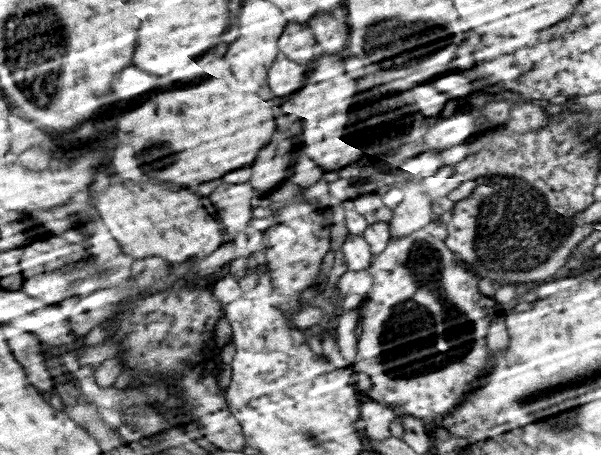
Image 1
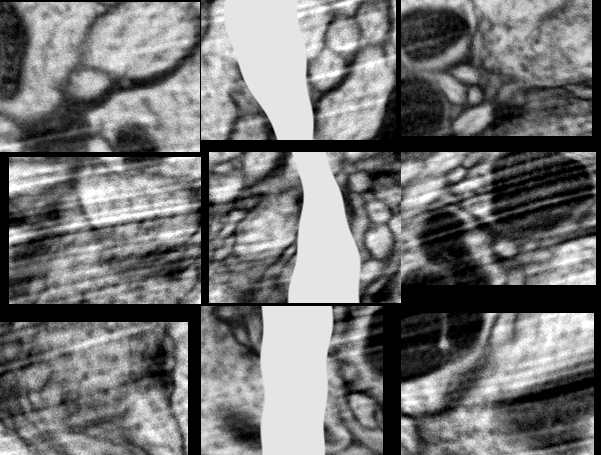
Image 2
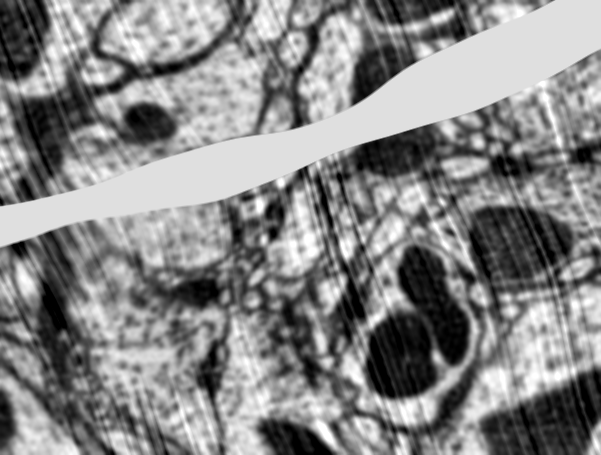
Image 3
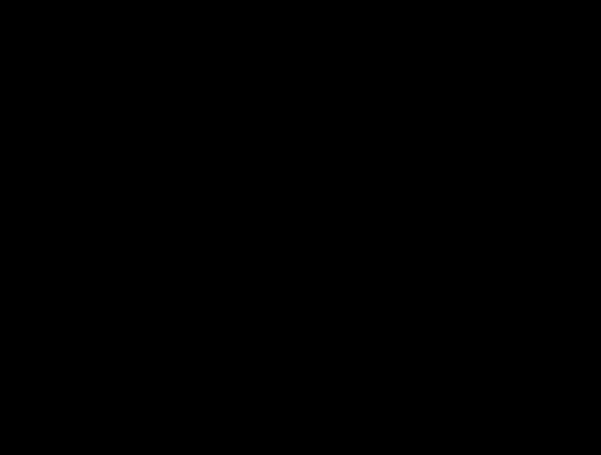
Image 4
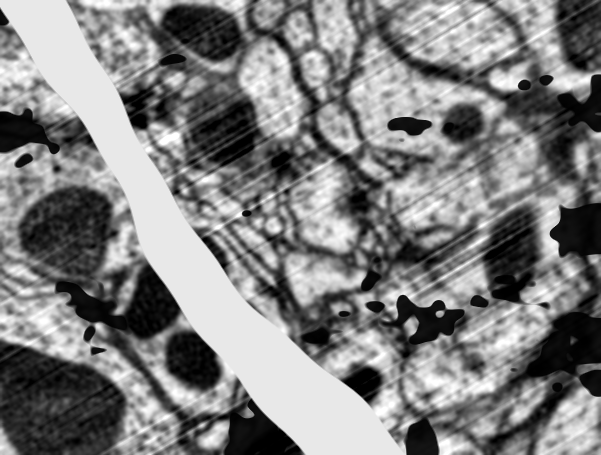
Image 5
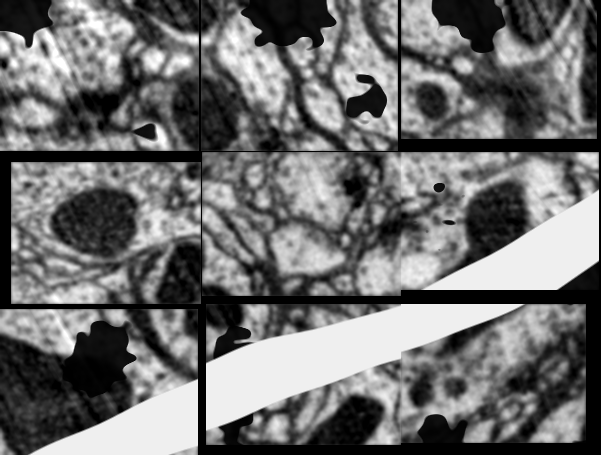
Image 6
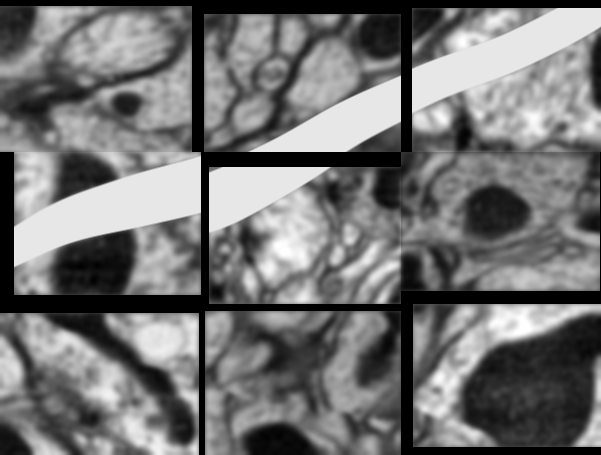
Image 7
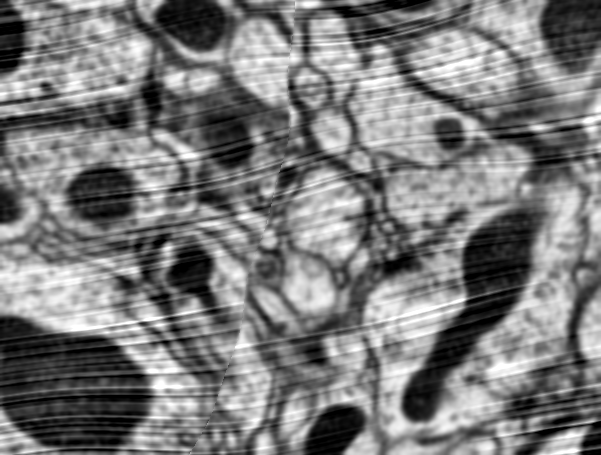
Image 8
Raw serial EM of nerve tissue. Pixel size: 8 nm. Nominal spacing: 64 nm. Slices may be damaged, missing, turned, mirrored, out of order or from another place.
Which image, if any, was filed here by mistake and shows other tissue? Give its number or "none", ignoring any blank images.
none

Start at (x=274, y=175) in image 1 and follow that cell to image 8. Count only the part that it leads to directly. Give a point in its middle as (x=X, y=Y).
(x=329, y=125)

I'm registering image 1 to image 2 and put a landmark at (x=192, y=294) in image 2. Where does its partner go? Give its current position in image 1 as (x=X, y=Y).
(x=236, y=303)

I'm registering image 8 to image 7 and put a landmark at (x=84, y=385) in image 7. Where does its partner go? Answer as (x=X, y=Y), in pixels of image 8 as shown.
(x=522, y=360)

